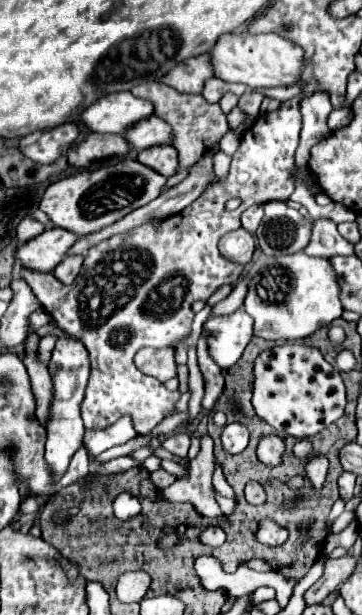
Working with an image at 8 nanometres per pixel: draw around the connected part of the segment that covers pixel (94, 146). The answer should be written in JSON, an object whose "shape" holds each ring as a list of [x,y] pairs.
{"shape":[[[89,134],[81,144],[69,148],[67,160],[71,168],[87,168],[95,160],[127,156],[133,148],[123,134]]]}

